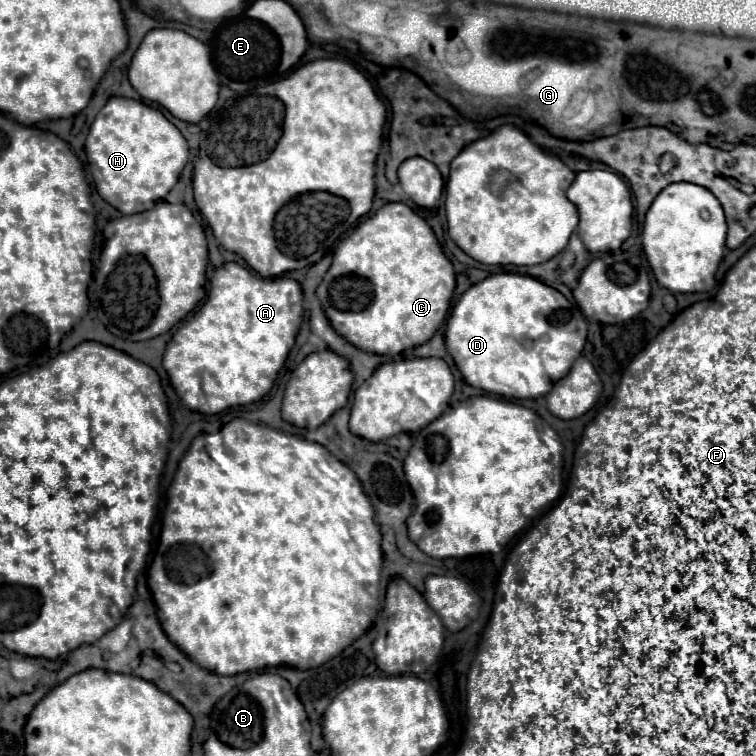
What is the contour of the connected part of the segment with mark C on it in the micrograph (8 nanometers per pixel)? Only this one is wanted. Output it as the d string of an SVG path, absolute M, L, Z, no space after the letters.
M370 216L342 240L334 262L324 274L316 294L332 328L352 346L372 354L400 354L428 342L446 321L454 294L456 276L452 262L444 256L432 228L420 216Z

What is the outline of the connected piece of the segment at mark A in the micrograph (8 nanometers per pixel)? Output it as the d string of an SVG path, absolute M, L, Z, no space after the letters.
M236 262L220 266L202 308L184 322L164 352L164 370L182 404L202 414L260 400L286 362L302 322L302 290L292 278L262 278Z

